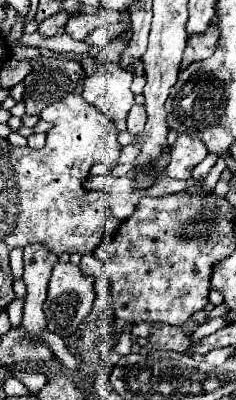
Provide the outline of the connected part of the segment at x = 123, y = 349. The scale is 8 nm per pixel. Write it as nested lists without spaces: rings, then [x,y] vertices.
[[[127,323],[124,333],[122,333],[120,341],[118,341],[118,345],[114,347],[120,355],[128,355],[128,353],[132,353],[132,341],[130,341],[132,327],[133,325],[131,323]]]

